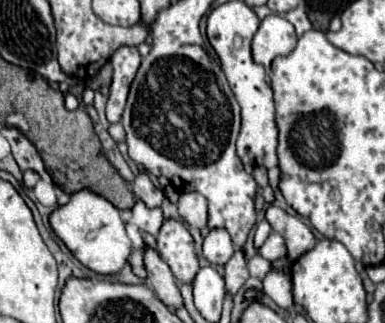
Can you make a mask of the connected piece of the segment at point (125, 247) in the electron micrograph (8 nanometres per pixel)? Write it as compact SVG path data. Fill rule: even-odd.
M82 189L70 195L70 201L66 205L54 209L50 215L50 225L54 233L64 241L64 245L76 255L76 259L96 273L118 273L128 261L132 245L126 235L126 227L118 215L118 209L108 199L102 199L90 189Z

